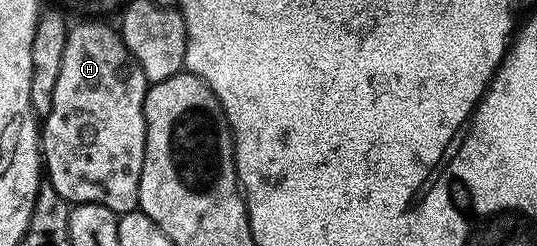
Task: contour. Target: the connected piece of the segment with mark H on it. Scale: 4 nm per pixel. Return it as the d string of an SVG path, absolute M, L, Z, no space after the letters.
M84 18L81 24L73 23L68 30L66 50L62 54L62 70L58 74L58 82L54 86L54 102L50 102L50 114L42 120L42 168L46 173L47 183L58 190L58 194L69 205L97 204L106 206L112 212L123 214L137 211L140 202L140 175L144 161L144 143L146 142L146 126L144 125L144 99L150 87L150 81L142 74L142 66L130 54L124 40L115 27L103 24L100 18Z

